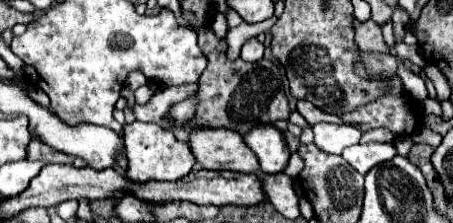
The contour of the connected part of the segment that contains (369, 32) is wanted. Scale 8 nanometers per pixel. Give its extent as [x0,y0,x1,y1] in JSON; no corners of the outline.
[353,19,389,53]

